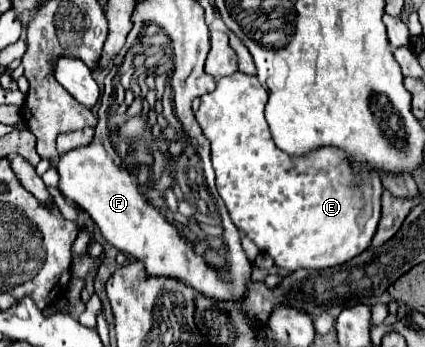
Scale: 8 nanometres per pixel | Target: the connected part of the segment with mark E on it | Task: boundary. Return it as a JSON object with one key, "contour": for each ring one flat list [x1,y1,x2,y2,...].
{"contour":[[235,72,231,76,225,76,221,80,217,80,217,88,211,92,211,94,205,94,201,98,201,106,199,110,195,112,195,118,203,130,203,134,207,136,207,140,211,142,211,162,213,162,213,168,215,168,215,176,217,176,217,190,219,190,219,196,223,198,227,210,229,210,229,216,233,220,233,224,245,234,249,236,263,254,269,254,275,264,287,272,293,272,293,270,301,270,301,268,307,268,307,270,325,270,325,268,333,268,333,266,339,266,339,264,345,264,349,262,351,258,355,258,357,254,361,254,363,250,367,250,375,230,377,230,377,222,379,222,379,216,381,216,381,192,383,192,383,186,381,186,381,178,377,174,365,174,365,176,357,176,353,174,345,154,341,150,335,150,335,148,323,148,323,150,317,150,317,152,311,152,311,154,305,154,305,156,289,156,285,152,281,152,273,138,271,138,271,132,269,132,269,126,267,126,267,120,263,116,263,108,267,104,267,90,259,84,257,76,247,76,247,74,241,74,241,72]]}

